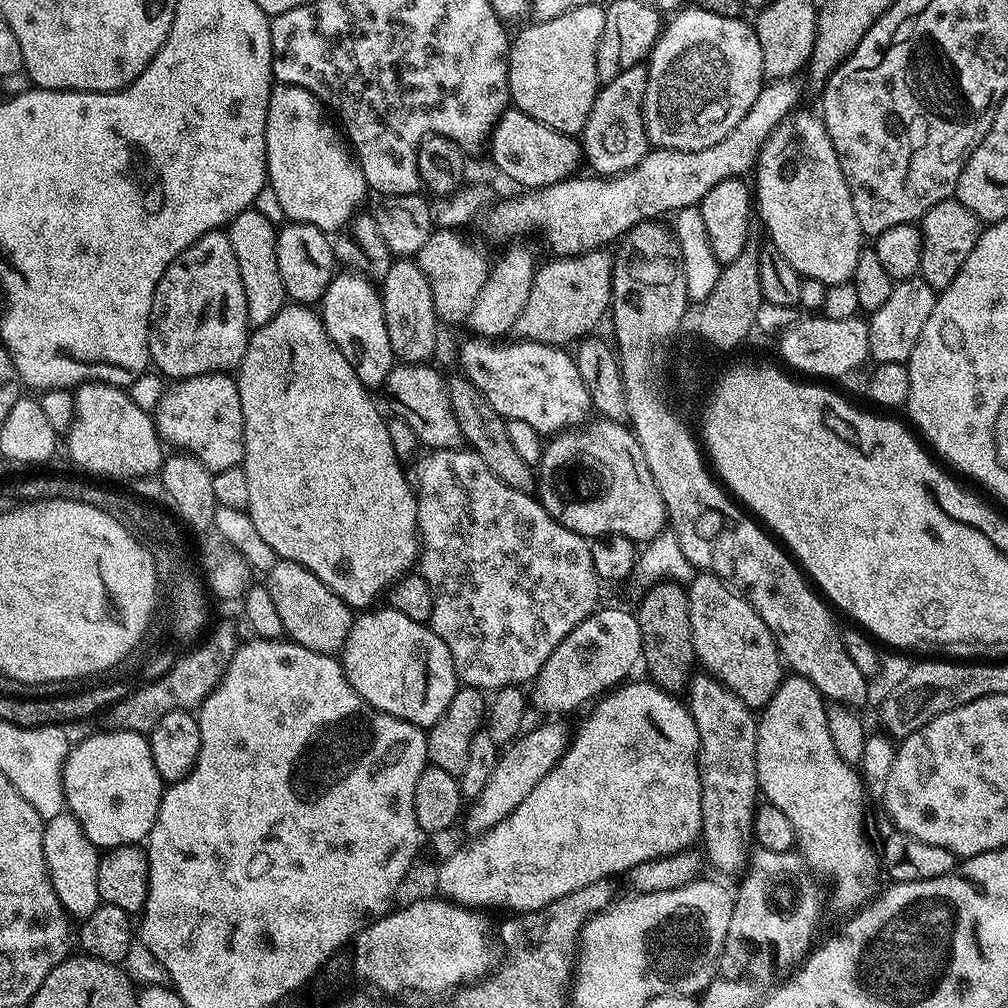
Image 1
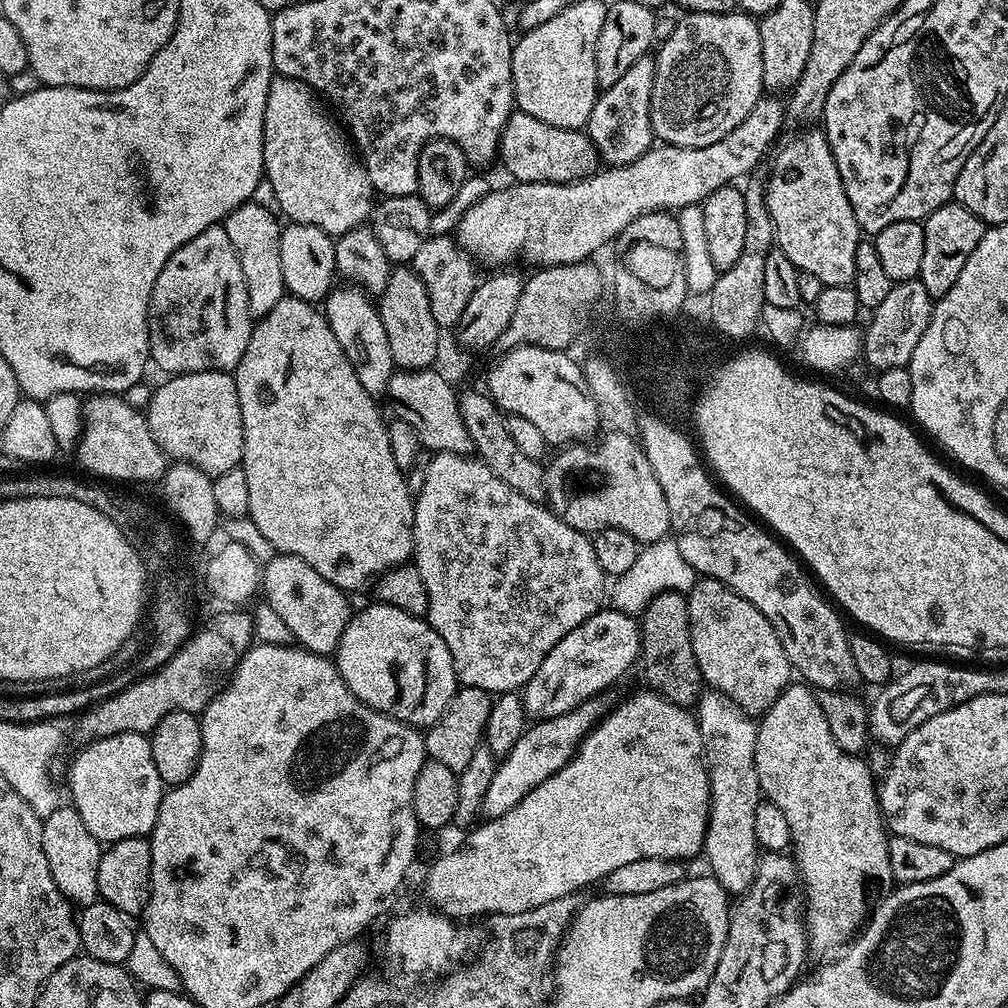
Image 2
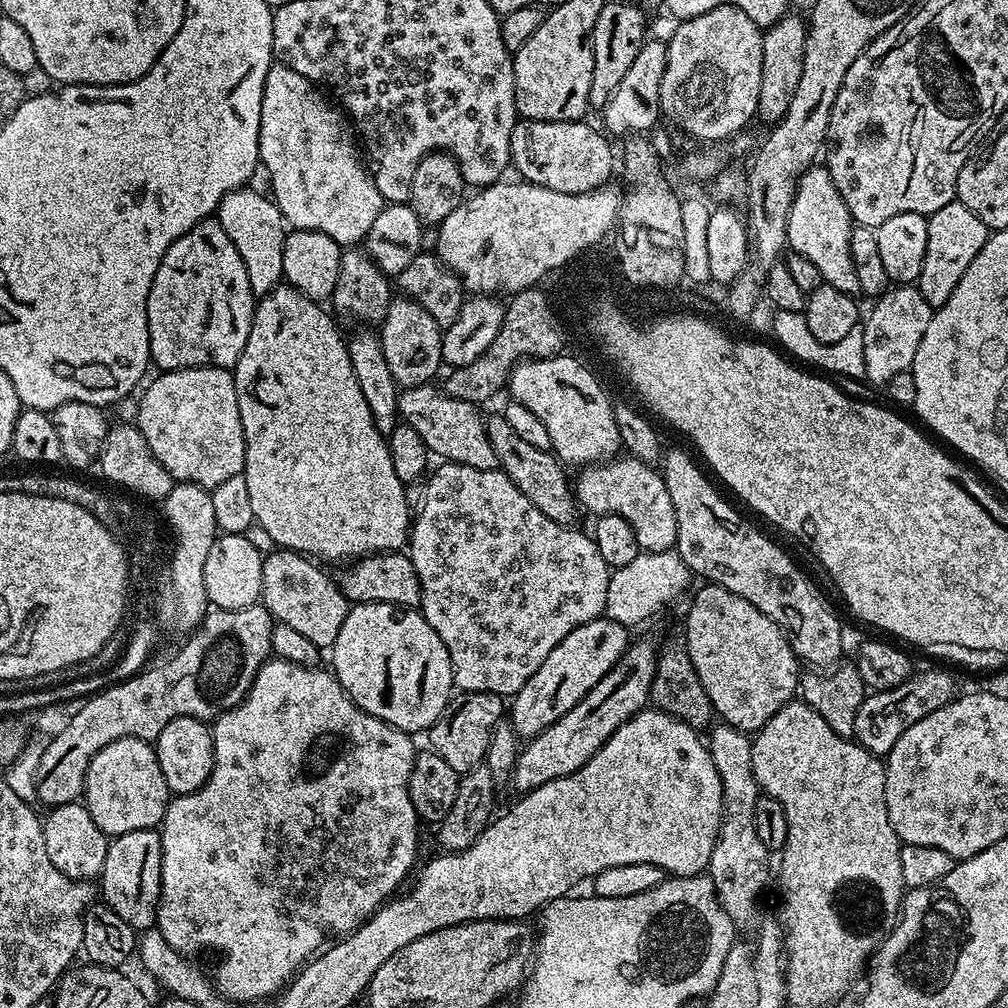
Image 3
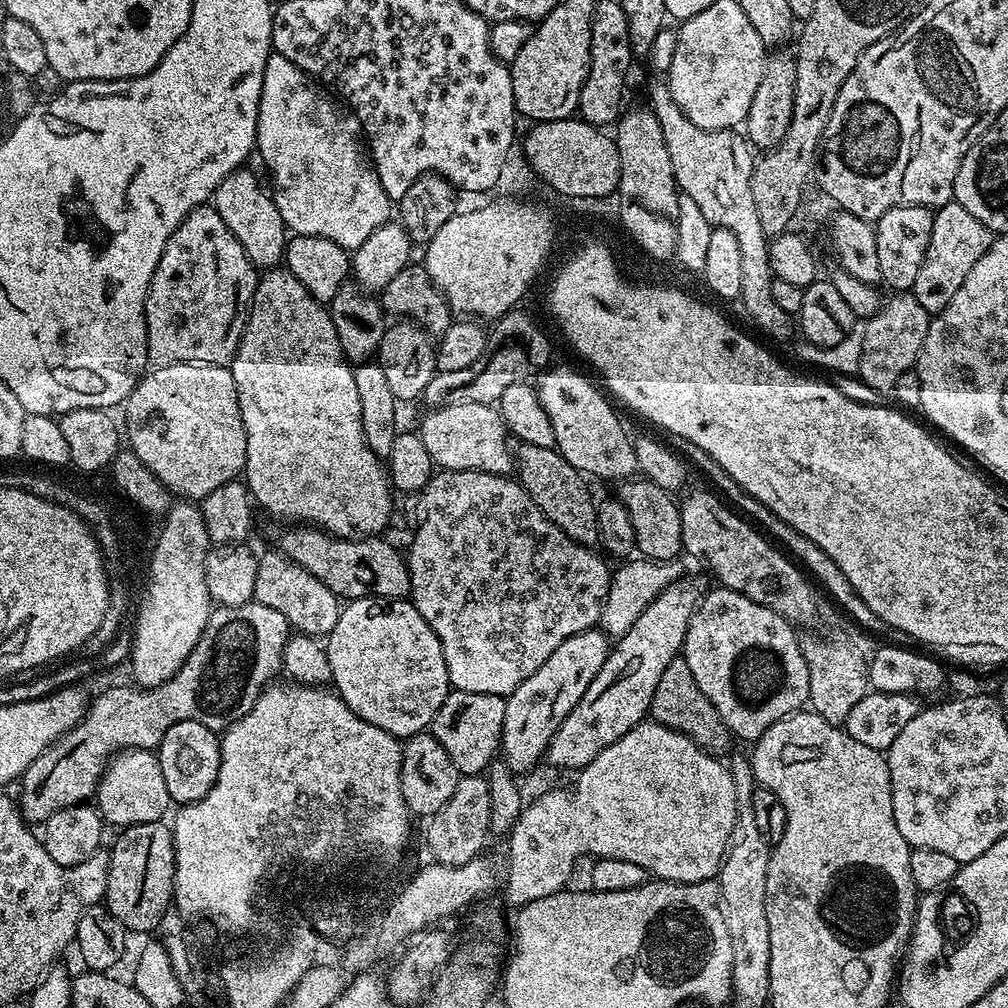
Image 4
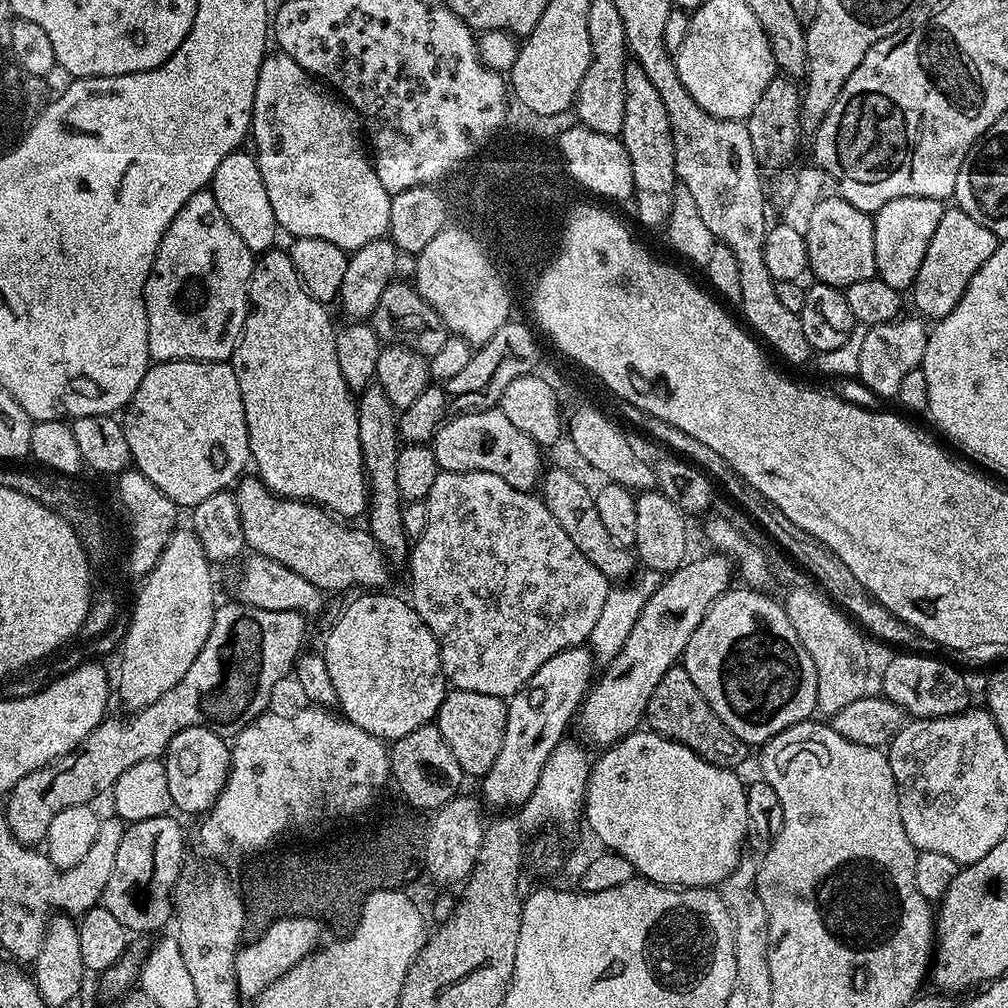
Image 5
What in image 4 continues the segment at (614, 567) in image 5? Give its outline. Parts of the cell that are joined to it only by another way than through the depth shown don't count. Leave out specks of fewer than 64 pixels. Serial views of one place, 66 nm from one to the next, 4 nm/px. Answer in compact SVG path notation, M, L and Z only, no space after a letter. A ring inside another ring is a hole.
M517 443L514 448L514 468L517 473L520 471L518 482L526 490L526 494L530 494L534 506L538 506L538 510L542 510L542 514L546 514L546 518L550 518L550 522L561 528L574 543L592 546L595 545L595 540L597 543L601 539L600 527L596 521L598 504L595 499L592 501L592 492L587 484L589 481L585 473L579 472L574 466L570 466L570 462L566 462L561 452L556 448Z

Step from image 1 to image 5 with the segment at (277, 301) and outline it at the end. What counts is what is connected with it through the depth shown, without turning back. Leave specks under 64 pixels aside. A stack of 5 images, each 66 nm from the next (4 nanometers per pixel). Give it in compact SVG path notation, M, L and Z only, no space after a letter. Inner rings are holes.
M237 150L222 160L218 170L214 170L214 178L210 191L214 202L218 202L226 222L234 226L234 231L242 242L254 254L263 254L273 247L278 233L278 225L274 218L274 206L270 206L270 198L266 194L266 182L262 182L262 170L258 166L255 155L251 151Z

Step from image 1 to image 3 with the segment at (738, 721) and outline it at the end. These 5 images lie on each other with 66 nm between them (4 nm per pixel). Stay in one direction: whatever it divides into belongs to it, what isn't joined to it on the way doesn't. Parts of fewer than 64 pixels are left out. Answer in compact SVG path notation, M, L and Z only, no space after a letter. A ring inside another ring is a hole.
M720 722L708 734L708 753L712 756L714 770L718 770L718 778L724 787L724 820L720 824L720 833L706 872L714 882L714 890L720 899L722 910L726 910L733 924L743 926L755 918L760 891L768 880L770 849L762 842L762 838L758 838L758 830L754 830L754 806L762 793L754 778L749 733L740 732Z

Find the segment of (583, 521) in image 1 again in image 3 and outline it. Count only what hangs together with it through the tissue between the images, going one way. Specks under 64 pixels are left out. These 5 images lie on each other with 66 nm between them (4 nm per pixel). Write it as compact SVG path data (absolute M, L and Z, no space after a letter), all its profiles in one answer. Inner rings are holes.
M624 454L607 462L581 467L577 472L580 473L574 476L574 495L581 505L591 500L604 500L599 511L626 518L630 530L634 530L638 538L638 546L645 552L675 549L678 522L674 518L674 502L670 502L670 490L666 490L663 475L653 465Z

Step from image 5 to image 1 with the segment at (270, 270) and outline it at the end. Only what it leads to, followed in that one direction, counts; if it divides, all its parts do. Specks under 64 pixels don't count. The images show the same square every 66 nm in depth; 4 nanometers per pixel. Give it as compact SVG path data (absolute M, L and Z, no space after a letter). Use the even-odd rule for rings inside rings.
M295 302L285 303L284 308L282 310L278 310L278 314L276 314L270 322L266 322L249 335L248 349L238 365L238 373L240 372L240 376L237 375L235 377L235 382L238 386L238 394L240 395L240 401L242 402L242 414L244 415L244 462L242 467L245 472L247 493L249 495L249 502L246 507L246 511L250 519L253 520L255 529L257 529L258 533L261 534L262 540L276 552L279 559L289 560L290 562L298 562L302 566L306 566L306 570L310 570L310 574L314 574L321 582L323 582L323 584L326 585L327 588L329 588L329 590L331 590L331 592L334 593L334 595L338 598L342 598L342 602L346 602L349 608L353 610L368 610L371 609L377 601L379 601L376 599L378 599L380 595L381 599L381 597L383 597L397 581L400 581L404 576L409 575L409 573L417 567L418 557L420 555L422 545L418 535L418 529L416 527L416 519L418 518L418 510L416 509L416 493L413 485L408 483L405 465L398 458L398 454L394 454L394 445L390 442L390 430L388 429L388 420L386 419L385 413L382 411L382 408L382 413L380 413L379 406L372 401L373 393L362 382L358 382L358 374L354 374L354 366L350 366L350 362L346 362L346 358L342 354L342 350L338 346L334 346L334 342L328 337L328 332L324 328L323 319L321 319L317 313L315 316L312 312L315 311L313 311L311 307L297 304Z

